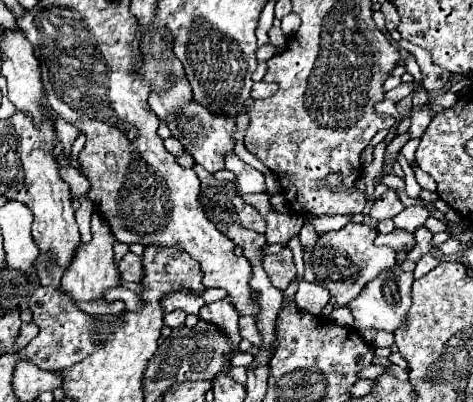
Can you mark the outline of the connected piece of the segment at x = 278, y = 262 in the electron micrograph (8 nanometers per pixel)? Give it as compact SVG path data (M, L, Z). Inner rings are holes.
M285 247L281 253L277 255L267 255L263 259L263 267L271 279L271 283L285 291L289 287L289 283L295 279L297 271L295 271L295 263L293 263L293 253L289 247Z

